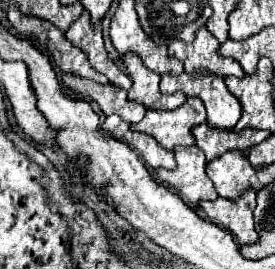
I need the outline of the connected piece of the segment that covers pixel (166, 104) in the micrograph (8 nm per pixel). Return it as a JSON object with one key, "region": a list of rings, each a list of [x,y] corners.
{"region":[[[125,54],[125,72],[133,80],[133,86],[129,90],[129,100],[137,100],[145,104],[147,108],[155,110],[173,110],[175,106],[181,106],[187,96],[185,92],[175,92],[175,94],[161,94],[159,90],[159,74],[153,74],[137,54]]]}

